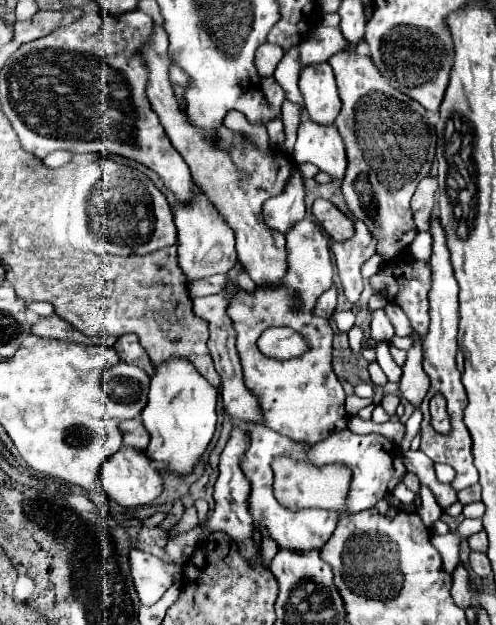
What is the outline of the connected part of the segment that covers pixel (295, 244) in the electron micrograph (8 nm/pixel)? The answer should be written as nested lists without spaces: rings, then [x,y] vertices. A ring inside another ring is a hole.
[[[300,221],[296,223],[288,233],[286,233],[286,249],[288,249],[288,275],[284,279],[284,287],[280,289],[256,289],[256,293],[238,293],[236,299],[228,307],[228,315],[234,321],[234,329],[238,333],[238,353],[242,359],[242,369],[244,369],[244,379],[246,385],[258,395],[266,427],[274,429],[280,435],[286,435],[294,441],[306,441],[308,445],[314,445],[322,439],[326,439],[344,419],[344,389],[332,371],[330,357],[332,357],[332,327],[328,325],[326,319],[314,317],[310,311],[316,305],[318,297],[332,287],[332,277],[334,277],[334,265],[330,257],[330,239],[322,233],[322,229],[314,221]],[[268,327],[292,327],[296,333],[300,333],[306,343],[308,351],[300,357],[294,357],[290,361],[278,361],[264,357],[256,345],[258,337],[262,331]]]

